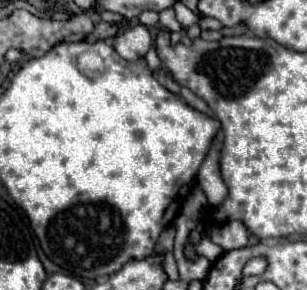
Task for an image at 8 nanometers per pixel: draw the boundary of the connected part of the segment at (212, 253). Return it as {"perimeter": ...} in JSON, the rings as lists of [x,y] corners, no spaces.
{"perimeter":[[[203,237],[203,239],[195,245],[195,251],[197,251],[199,255],[205,255],[207,259],[217,259],[217,257],[223,253],[223,249],[221,249],[219,245],[215,245],[209,237]]]}

